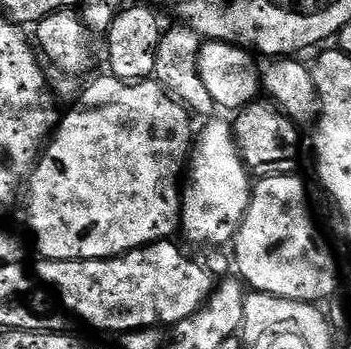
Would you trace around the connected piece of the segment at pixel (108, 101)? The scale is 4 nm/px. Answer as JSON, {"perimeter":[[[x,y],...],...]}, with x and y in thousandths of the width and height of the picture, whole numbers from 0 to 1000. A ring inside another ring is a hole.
{"perimeter":[[[296,209],[285,226],[271,226],[248,252],[236,261],[236,275],[214,295],[214,309],[194,324],[191,332],[171,338],[165,344],[162,361],[154,367],[151,384],[142,390],[140,407],[125,418],[111,464],[100,470],[83,510],[71,524],[71,547],[77,536],[77,650],[88,659],[88,673],[100,682],[100,708],[114,722],[108,725],[125,742],[333,742],[370,725],[370,719],[387,719],[396,708],[422,708],[427,696],[459,696],[490,682],[487,673],[496,662],[507,665],[516,650],[516,521],[510,524],[510,510],[524,510],[527,481],[538,467],[538,447],[544,438],[544,424],[550,418],[550,364],[544,375],[544,352],[538,344],[538,321],[533,309],[521,307],[501,289],[490,284],[473,261],[464,258],[459,241],[439,232],[399,232],[393,238],[365,238],[359,226],[330,226],[325,215],[313,209]]]}

